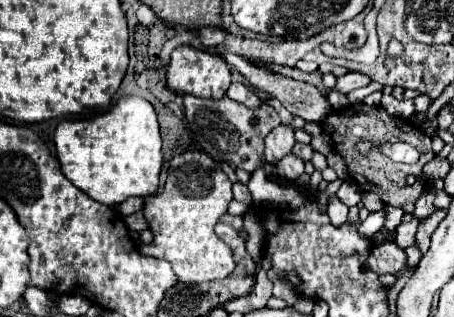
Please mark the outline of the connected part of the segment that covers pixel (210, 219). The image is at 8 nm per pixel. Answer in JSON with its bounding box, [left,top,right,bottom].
[139,151,235,283]

